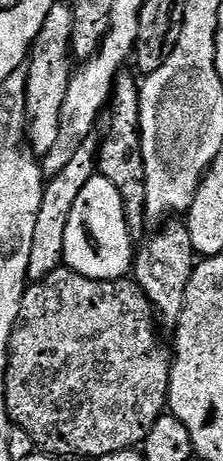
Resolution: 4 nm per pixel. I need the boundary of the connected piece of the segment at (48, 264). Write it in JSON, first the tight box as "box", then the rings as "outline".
{"box":[28,141,99,279],"outline":[[[88,141],[80,147],[70,164],[58,174],[50,184],[49,190],[46,192],[44,207],[40,209],[39,219],[36,221],[35,238],[31,249],[31,261],[28,264],[28,275],[31,279],[40,279],[47,274],[51,274],[57,268],[62,266],[65,258],[65,234],[68,233],[69,217],[73,213],[73,205],[76,203],[81,190],[86,183],[96,176],[97,166],[99,163],[99,151],[94,142]]]}

